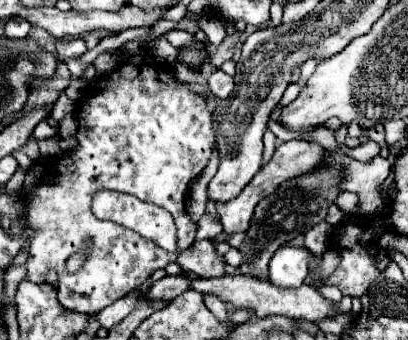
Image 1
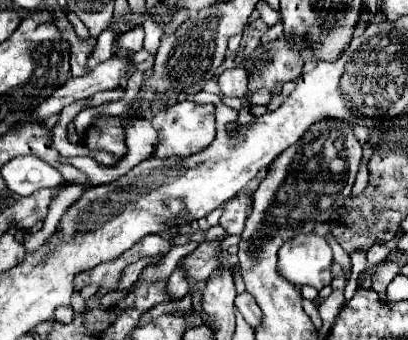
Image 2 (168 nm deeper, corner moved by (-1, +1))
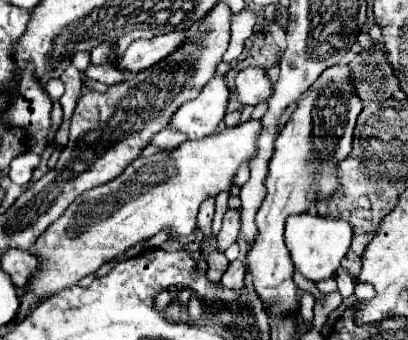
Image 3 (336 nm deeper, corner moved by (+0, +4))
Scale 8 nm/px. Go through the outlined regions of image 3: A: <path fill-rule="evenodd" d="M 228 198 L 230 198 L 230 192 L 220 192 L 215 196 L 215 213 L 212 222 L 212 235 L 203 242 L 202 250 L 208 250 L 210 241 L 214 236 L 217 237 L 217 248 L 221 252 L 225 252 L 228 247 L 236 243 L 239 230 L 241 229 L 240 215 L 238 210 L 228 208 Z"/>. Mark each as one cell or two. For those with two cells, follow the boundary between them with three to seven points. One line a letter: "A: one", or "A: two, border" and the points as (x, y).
A: two, border (229, 209), (223, 214), (220, 228), (216, 235)

